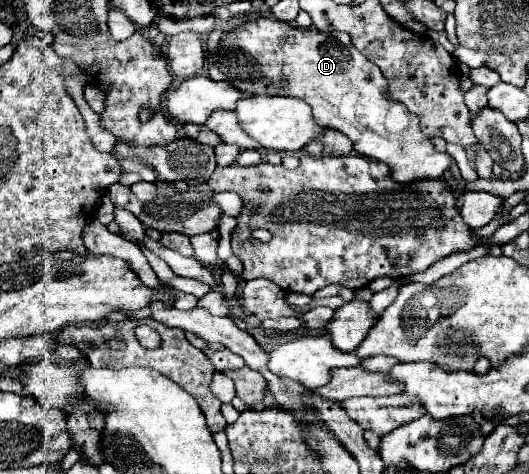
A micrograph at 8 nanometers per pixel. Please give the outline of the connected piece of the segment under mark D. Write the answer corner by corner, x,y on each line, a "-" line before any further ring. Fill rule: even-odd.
267,17
247,21
237,29
223,33
217,49
209,51
209,77
213,81
227,81
247,95
291,95
307,101
313,107
315,121
345,133
353,141
357,155
389,165
395,181
399,183
411,183
427,177
439,179
449,171
451,157
447,153
439,153
433,147
433,141
421,133
419,117
409,113
403,103
385,97
385,75
351,45
351,37
347,37
347,33
323,33
317,29
305,31

